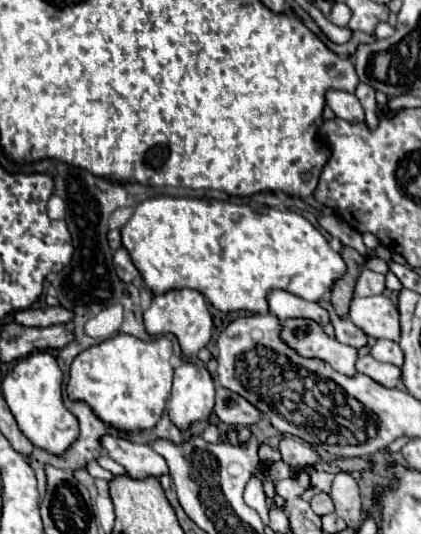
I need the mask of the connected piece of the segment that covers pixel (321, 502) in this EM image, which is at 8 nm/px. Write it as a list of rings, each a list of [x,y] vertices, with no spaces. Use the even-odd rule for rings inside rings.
[[[318,493],[316,497],[310,499],[310,507],[316,515],[326,515],[326,513],[332,513],[334,511],[334,505],[332,505],[332,499],[326,495],[326,493]]]

